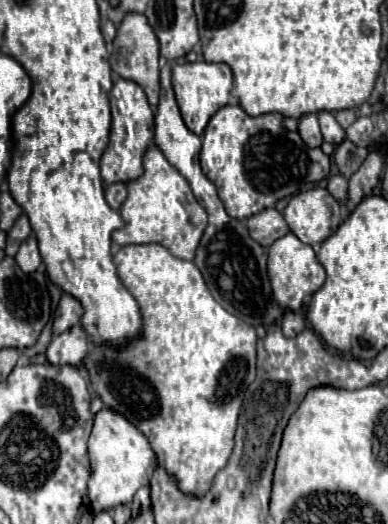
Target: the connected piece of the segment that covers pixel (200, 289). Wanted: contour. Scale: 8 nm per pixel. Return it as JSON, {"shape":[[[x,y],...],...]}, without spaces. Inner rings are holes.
{"shape":[[[149,243],[149,245],[125,245],[121,247],[121,251],[113,257],[113,263],[117,265],[117,275],[123,281],[123,285],[129,289],[129,293],[137,299],[139,307],[141,307],[141,315],[143,315],[143,337],[129,343],[125,349],[117,351],[111,347],[93,347],[93,351],[87,355],[85,369],[91,381],[91,389],[93,395],[99,395],[103,399],[103,403],[107,407],[115,407],[119,413],[127,415],[127,419],[131,419],[131,423],[135,423],[149,439],[157,461],[161,467],[165,467],[171,475],[175,475],[179,481],[179,489],[187,491],[187,493],[195,493],[195,495],[203,495],[203,491],[207,491],[207,487],[211,487],[211,481],[215,477],[215,473],[225,467],[231,451],[233,451],[233,435],[235,435],[235,427],[237,427],[237,417],[239,417],[239,409],[243,403],[243,395],[245,389],[249,387],[249,383],[255,379],[255,361],[257,361],[257,333],[253,329],[253,325],[237,319],[235,315],[231,315],[227,309],[223,309],[209,293],[201,271],[193,265],[193,261],[185,261],[185,259],[177,259],[173,257],[163,245],[159,243]]]}

